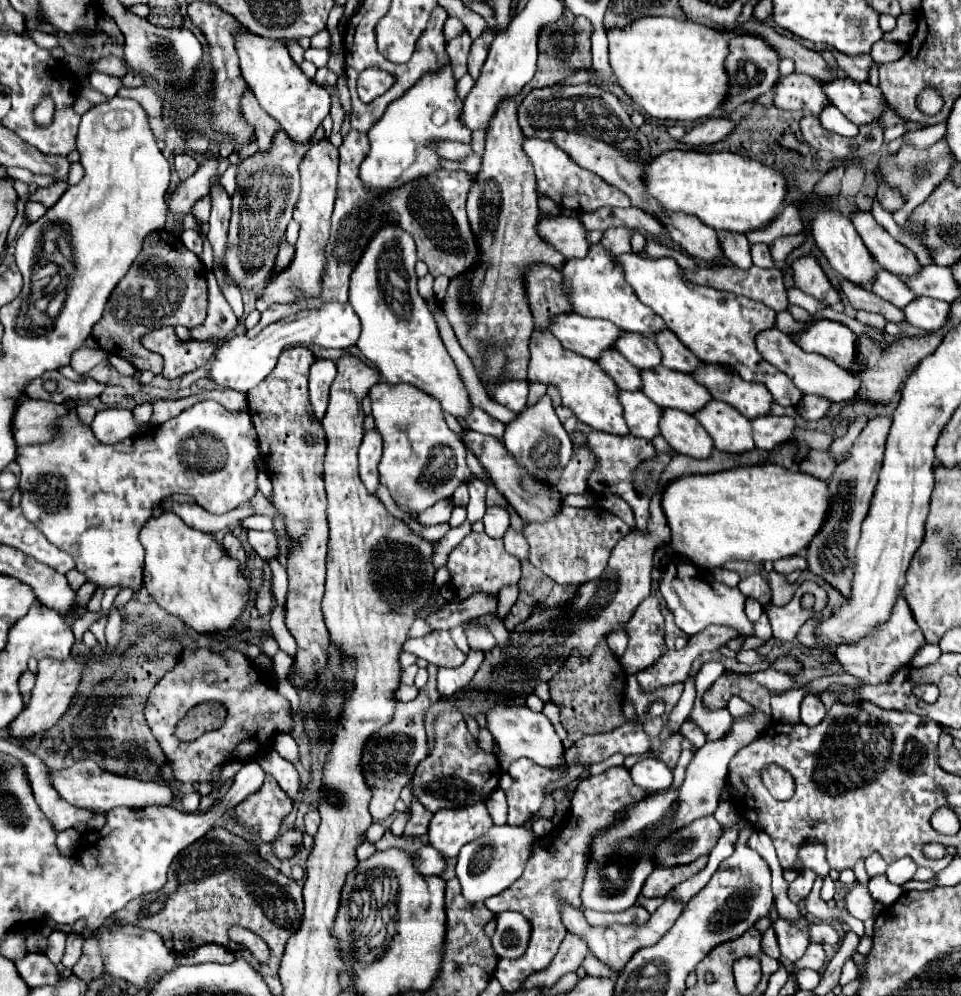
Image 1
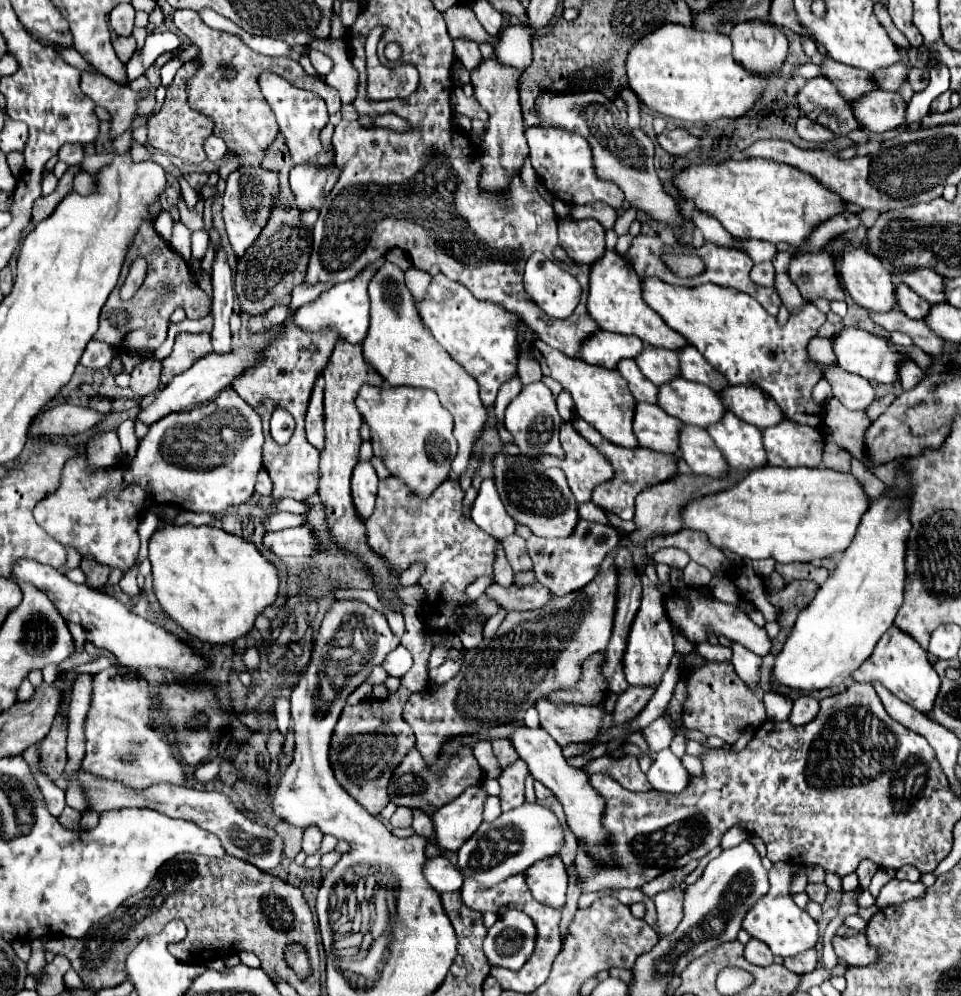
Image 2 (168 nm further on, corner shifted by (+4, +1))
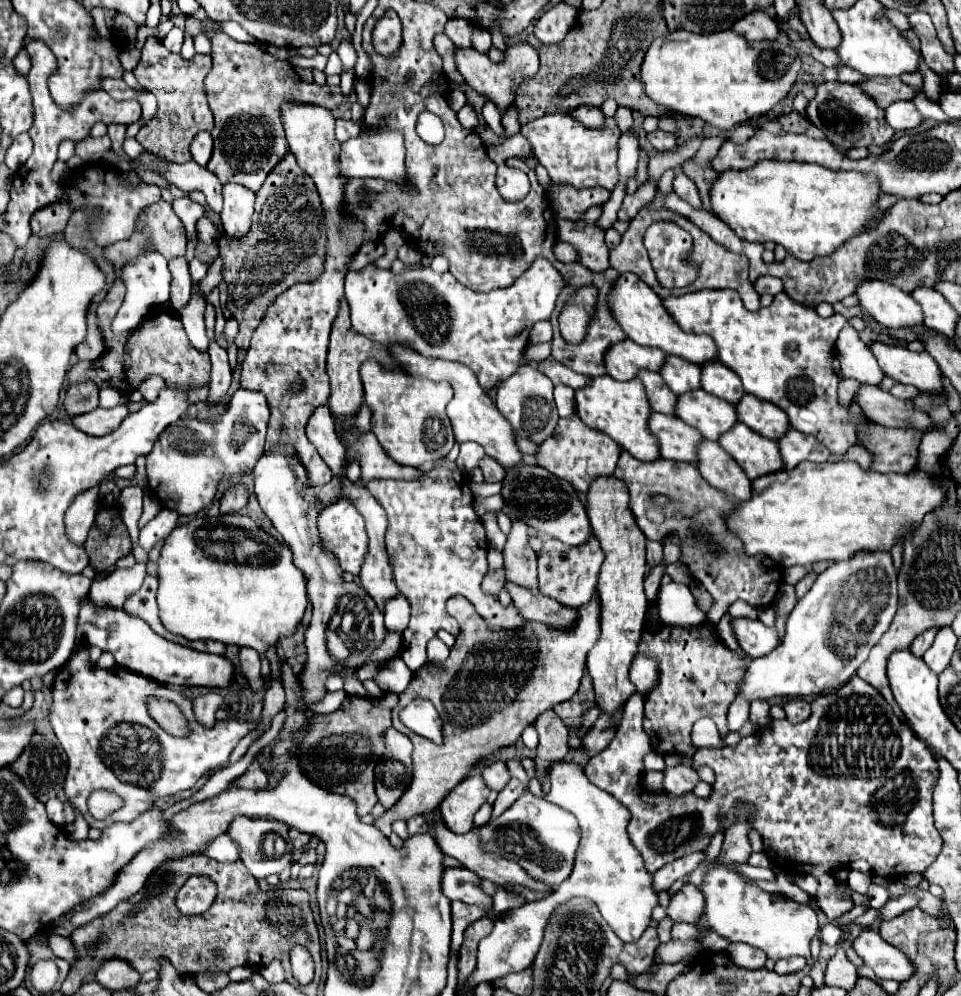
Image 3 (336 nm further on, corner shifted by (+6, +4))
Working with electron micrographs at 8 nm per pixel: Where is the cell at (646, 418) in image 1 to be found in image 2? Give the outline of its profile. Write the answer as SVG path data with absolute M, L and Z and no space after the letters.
M638 403L636 415L634 415L634 433L642 447L654 449L658 453L676 455L680 453L680 431L684 429L684 423L678 423L678 419L666 415L662 407L650 405L650 403Z

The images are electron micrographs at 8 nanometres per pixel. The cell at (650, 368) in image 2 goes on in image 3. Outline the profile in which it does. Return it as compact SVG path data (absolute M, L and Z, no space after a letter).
M666 356L658 374L674 394L684 394L688 390L700 388L700 366L678 356Z

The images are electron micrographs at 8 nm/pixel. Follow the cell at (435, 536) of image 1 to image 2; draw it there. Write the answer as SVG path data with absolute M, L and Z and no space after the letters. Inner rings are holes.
M386 477L380 481L376 509L366 521L368 545L374 553L386 557L394 573L406 571L414 563L424 563L424 573L418 585L424 589L424 627L426 633L446 631L456 633L466 649L476 647L482 641L482 625L476 623L476 611L466 599L466 587L480 575L492 575L496 539L486 535L472 519L462 515L464 491L459 481L446 481L434 489L428 499L420 499L398 477ZM432 607L442 617L432 617Z

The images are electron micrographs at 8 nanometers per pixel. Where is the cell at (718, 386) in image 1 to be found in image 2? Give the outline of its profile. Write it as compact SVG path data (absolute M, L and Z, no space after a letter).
M752 385L728 387L726 391L720 393L720 397L728 411L732 411L736 417L758 429L774 427L784 419L782 409L774 403L774 399L770 399L758 387Z

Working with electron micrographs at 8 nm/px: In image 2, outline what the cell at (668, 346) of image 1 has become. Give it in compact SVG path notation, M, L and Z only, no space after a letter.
M690 345L690 347L680 349L678 357L680 357L680 367L682 367L684 379L710 385L710 389L716 393L722 393L726 387L730 387L730 383L726 383L726 379L722 379L722 375L718 375L718 371L714 371L714 367L710 367L710 363L706 363L706 359L698 353L696 347Z

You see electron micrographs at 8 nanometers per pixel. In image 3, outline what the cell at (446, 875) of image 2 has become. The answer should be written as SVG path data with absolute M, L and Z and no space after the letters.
M444 868L442 892L450 900L462 900L466 904L484 904L492 912L492 898L480 892L480 878L468 868Z

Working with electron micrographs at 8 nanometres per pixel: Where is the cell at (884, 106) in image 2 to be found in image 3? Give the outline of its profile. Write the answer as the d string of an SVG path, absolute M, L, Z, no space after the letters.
M896 100L884 112L886 112L888 124L894 130L910 130L910 128L916 128L924 120L910 100Z

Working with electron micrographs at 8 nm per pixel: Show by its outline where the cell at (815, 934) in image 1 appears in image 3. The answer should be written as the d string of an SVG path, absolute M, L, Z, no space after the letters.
M864 928L854 940L852 948L862 958L866 966L870 966L880 980L908 980L912 976L910 960L892 944L884 942L876 930Z

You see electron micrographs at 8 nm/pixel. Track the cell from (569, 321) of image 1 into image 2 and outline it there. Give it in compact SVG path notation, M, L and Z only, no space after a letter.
M598 331L582 345L582 359L590 365L616 369L622 359L634 359L644 351L644 343L638 337L616 335L610 331Z

